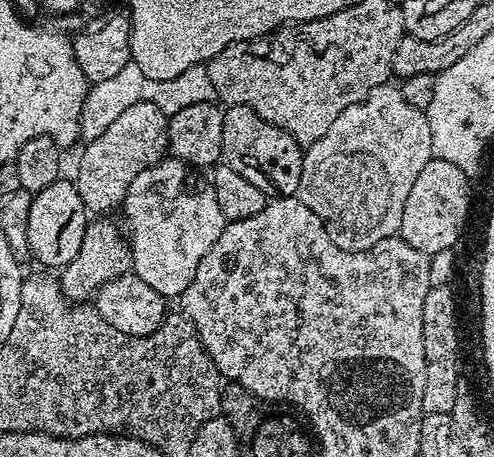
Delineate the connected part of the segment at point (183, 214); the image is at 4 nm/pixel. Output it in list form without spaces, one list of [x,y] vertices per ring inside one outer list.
[[[165,158],[134,178],[122,205],[122,212],[128,215],[131,271],[165,298],[178,298],[186,286],[190,286],[198,262],[202,262],[210,246],[218,242],[218,234],[222,234],[226,223],[212,187],[200,188],[200,196],[196,196],[196,192],[188,192],[188,184],[184,184],[188,175],[189,165]]]

